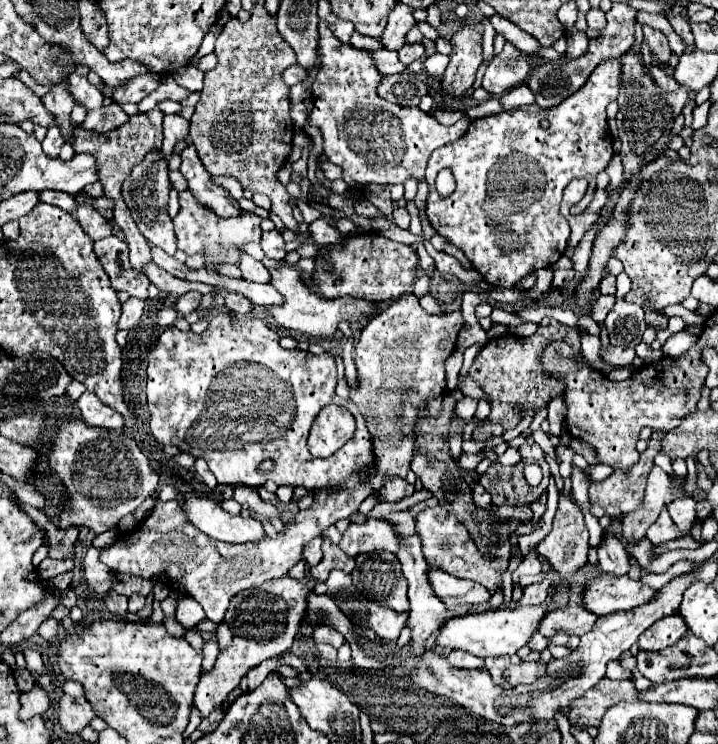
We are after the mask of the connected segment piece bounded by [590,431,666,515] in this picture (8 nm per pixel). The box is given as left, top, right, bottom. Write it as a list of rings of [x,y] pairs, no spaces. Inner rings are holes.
[[[654,431],[648,449],[640,455],[640,461],[632,469],[616,469],[608,479],[600,483],[590,483],[590,503],[614,505],[624,515],[642,507],[646,479],[654,465],[654,457],[662,451],[662,437],[666,433]]]

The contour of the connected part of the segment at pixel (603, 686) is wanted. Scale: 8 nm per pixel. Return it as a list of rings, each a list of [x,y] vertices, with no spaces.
[[[604,677],[602,681],[598,681],[598,685],[594,685],[594,689],[588,689],[570,707],[576,707],[576,713],[590,711],[590,725],[594,725],[594,719],[602,719],[612,705],[620,701],[636,701],[636,699],[638,699],[638,691],[630,679],[612,681]]]

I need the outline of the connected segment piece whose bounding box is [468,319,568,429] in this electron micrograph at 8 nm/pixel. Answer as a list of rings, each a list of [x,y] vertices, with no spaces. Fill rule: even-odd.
[[[542,319],[538,325],[538,331],[532,337],[516,337],[516,335],[502,335],[488,339],[488,343],[478,351],[472,367],[470,367],[470,377],[484,389],[488,395],[490,403],[490,415],[486,419],[476,419],[474,425],[480,427],[484,423],[500,423],[504,429],[514,429],[526,415],[528,409],[534,409],[534,413],[542,411],[554,397],[562,393],[562,385],[558,379],[550,379],[542,371],[542,349],[556,341],[564,339],[568,333],[568,327],[552,321],[552,319]],[[516,405],[522,405],[526,411],[516,411]]]

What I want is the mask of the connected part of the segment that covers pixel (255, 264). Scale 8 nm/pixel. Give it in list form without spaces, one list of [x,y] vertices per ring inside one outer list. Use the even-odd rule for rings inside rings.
[[[244,255],[240,259],[240,269],[242,269],[242,277],[248,281],[256,281],[256,283],[268,283],[270,281],[270,271],[256,259],[252,259],[250,255]]]

